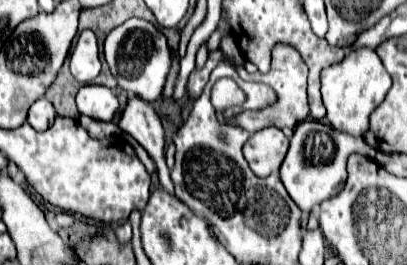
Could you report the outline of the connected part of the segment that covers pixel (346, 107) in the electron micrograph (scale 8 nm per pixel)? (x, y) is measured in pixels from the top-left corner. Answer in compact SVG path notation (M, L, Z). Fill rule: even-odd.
M357 48L349 52L341 62L331 64L321 72L321 94L327 108L329 124L351 136L365 136L369 130L369 112L373 112L391 88L391 76L387 74L381 58L371 48Z

